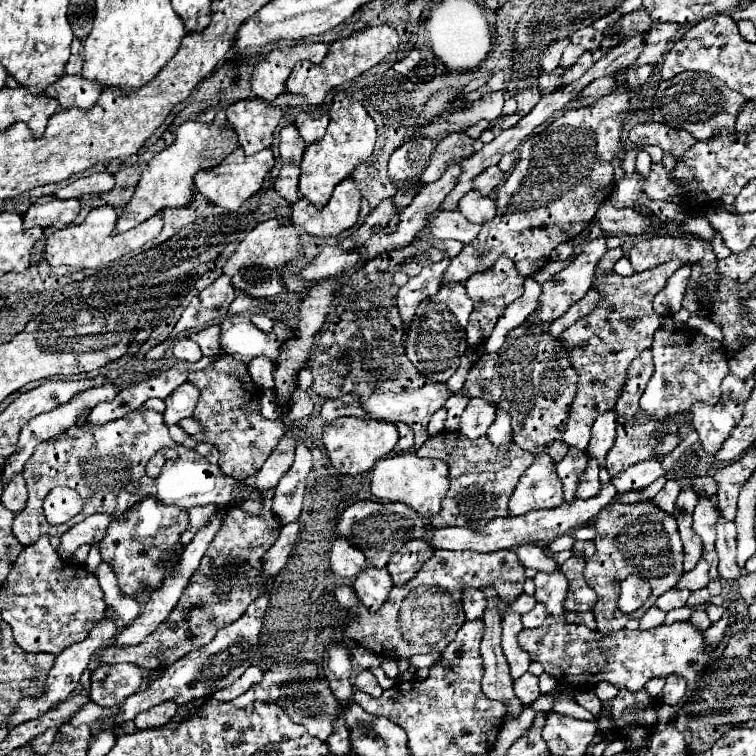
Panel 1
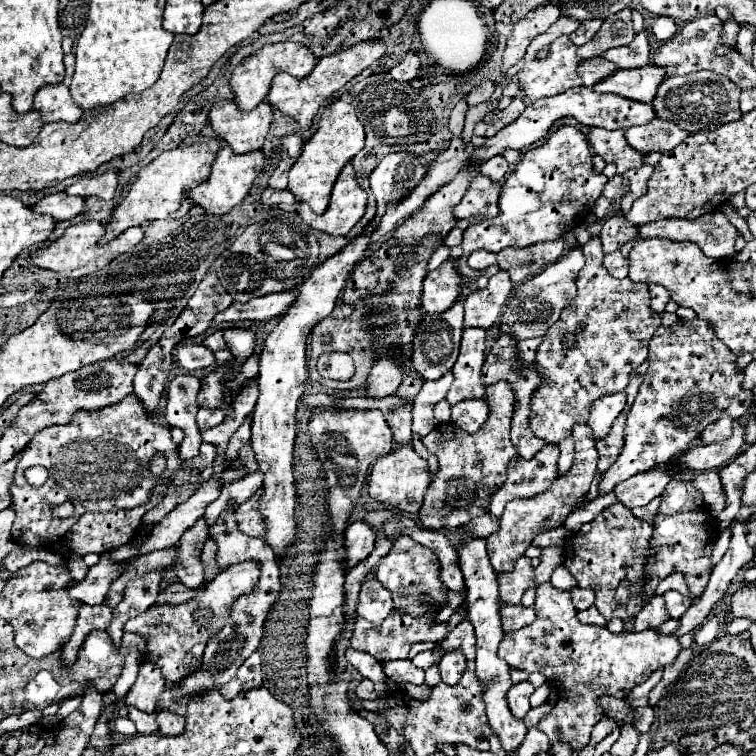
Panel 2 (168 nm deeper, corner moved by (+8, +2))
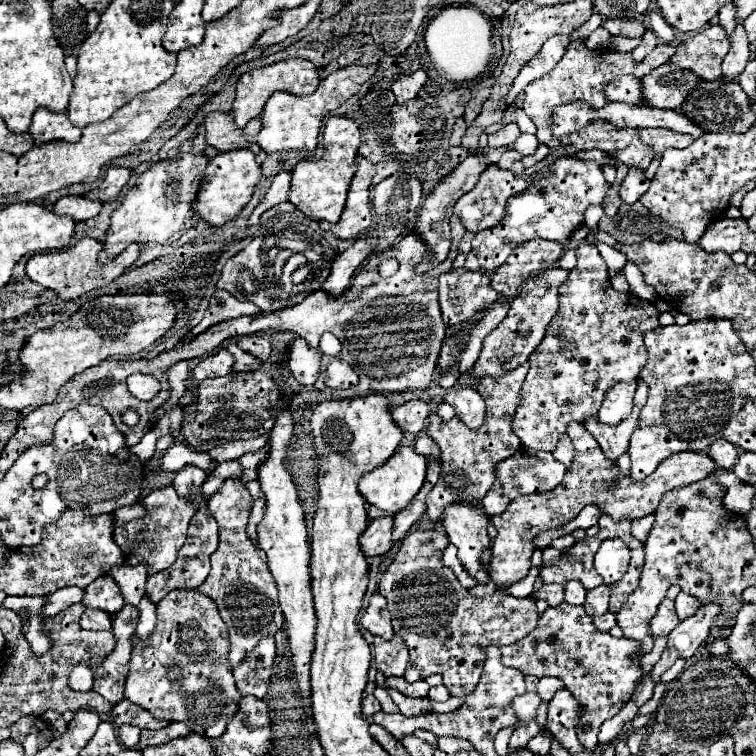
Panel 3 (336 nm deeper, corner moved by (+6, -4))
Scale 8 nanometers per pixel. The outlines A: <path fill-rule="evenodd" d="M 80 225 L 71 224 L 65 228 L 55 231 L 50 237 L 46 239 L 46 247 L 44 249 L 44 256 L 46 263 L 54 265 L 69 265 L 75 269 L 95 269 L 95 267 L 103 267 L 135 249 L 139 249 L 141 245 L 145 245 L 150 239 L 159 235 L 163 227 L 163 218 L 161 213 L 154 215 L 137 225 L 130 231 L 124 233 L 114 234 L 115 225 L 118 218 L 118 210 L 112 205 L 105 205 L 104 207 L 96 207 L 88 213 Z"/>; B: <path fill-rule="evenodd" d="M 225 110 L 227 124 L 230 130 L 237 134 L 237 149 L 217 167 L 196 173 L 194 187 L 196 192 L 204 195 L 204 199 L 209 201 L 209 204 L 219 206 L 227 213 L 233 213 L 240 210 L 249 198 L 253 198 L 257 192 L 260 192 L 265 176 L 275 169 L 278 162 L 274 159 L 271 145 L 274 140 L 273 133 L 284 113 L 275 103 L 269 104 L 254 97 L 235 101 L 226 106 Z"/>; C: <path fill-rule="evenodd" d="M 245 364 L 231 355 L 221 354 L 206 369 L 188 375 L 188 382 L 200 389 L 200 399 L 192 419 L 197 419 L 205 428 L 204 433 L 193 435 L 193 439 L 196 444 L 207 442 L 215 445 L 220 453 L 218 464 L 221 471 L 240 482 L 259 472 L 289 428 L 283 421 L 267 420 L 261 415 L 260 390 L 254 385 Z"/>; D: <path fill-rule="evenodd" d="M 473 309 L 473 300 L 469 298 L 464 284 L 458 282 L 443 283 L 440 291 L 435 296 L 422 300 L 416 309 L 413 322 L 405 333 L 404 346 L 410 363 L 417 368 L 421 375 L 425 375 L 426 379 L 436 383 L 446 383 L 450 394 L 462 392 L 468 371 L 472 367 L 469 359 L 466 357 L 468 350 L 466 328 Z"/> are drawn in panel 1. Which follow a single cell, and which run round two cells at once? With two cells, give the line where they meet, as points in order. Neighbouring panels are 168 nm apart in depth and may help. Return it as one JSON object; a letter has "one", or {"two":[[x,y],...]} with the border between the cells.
{"A":"one","B":{"two":[[238,146],[248,155],[262,148],[270,148]]},"C":"one","D":{"two":[[465,356],[459,361],[458,367],[446,382]]}}

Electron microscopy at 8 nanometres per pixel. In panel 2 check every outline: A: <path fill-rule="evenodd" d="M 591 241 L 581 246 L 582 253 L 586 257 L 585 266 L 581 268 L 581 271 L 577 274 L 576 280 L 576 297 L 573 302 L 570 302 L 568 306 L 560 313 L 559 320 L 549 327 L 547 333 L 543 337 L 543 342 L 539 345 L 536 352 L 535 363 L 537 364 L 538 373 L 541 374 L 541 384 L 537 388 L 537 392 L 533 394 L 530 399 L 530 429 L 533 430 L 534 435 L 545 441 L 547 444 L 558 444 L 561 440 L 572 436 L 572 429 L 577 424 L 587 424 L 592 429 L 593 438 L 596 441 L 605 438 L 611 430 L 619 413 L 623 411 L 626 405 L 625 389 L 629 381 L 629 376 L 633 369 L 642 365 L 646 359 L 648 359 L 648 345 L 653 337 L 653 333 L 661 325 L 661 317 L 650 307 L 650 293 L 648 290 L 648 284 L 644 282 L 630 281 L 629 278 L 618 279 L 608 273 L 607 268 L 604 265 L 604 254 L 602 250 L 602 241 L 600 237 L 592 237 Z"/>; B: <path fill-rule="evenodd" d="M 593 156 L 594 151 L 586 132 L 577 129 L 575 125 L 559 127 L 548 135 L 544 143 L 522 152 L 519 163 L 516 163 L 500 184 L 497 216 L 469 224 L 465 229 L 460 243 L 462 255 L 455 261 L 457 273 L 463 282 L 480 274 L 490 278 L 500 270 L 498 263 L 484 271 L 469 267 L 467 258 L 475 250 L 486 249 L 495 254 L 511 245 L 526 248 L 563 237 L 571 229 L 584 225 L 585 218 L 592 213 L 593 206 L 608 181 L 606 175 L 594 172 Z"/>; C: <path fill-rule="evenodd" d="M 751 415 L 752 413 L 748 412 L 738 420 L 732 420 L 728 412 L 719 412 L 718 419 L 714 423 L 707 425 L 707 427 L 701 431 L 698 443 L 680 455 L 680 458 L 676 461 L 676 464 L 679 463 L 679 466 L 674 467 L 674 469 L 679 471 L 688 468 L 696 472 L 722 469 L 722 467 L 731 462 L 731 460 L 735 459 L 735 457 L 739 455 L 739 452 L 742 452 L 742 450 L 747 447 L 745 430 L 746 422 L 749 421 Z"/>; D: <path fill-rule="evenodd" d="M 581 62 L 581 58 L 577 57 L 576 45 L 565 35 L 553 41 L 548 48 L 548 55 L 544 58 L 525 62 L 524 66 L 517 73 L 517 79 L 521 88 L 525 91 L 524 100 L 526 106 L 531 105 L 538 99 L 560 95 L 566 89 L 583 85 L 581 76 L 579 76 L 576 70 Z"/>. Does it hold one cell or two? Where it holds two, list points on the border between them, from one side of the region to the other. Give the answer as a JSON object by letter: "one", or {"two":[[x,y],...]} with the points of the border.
{"A":{"two":[[624,392],[604,394],[599,397],[589,408],[587,423]]},"B":"one","C":{"two":[[732,420],[731,433],[726,438],[719,442],[708,444],[698,443]]},"D":"one"}

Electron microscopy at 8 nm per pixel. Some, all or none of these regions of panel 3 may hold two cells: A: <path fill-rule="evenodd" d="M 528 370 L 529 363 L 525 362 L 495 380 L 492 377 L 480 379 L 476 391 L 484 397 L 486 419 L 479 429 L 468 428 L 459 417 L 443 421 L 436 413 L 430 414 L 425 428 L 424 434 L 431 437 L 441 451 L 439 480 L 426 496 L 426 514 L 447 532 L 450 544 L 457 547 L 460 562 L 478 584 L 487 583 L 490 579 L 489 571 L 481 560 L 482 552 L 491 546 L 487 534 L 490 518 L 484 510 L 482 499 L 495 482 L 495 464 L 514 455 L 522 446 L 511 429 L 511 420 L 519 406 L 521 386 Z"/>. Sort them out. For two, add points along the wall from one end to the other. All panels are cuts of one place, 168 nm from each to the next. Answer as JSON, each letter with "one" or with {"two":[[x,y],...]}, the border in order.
{"A":{"two":[[481,502],[453,502],[442,512],[439,519],[440,522]]}}

